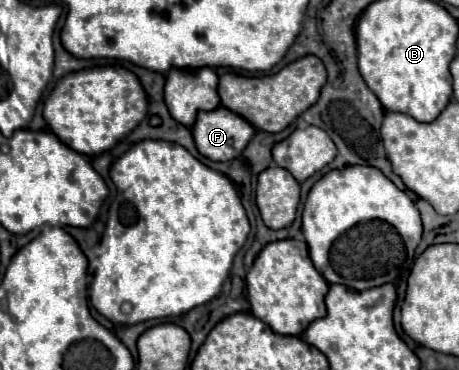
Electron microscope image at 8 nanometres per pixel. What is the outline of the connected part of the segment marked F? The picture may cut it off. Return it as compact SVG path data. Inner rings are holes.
M219 106L211 112L199 112L191 132L201 156L213 162L229 162L241 156L255 128L245 118Z

